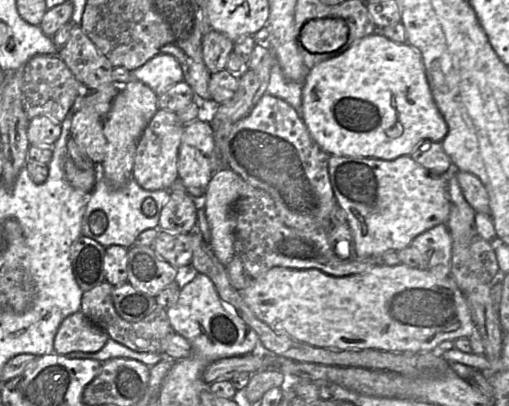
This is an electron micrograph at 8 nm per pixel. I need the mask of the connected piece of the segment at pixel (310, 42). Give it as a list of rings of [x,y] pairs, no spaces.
[[[322,18],[308,21],[301,30],[303,47],[312,54],[326,54],[343,47],[349,28],[340,18]]]

